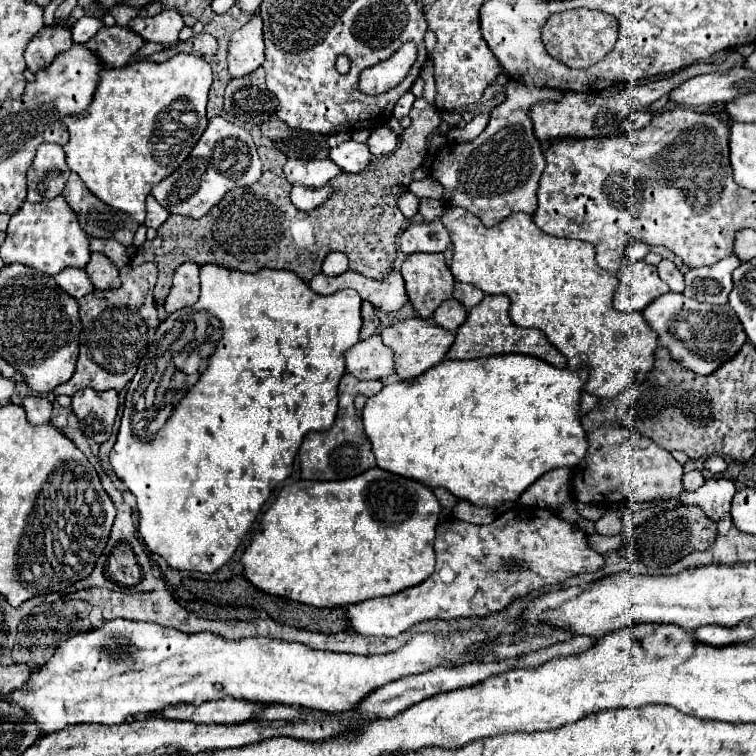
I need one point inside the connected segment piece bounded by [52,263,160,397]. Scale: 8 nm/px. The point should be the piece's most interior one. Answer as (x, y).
(118, 326)

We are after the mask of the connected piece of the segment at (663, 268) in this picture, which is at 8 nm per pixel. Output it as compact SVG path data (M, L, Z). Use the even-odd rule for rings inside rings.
M668 259L660 261L658 263L658 273L668 283L670 291L674 291L674 293L682 293L684 291L684 275L676 269L676 265L672 261L668 261Z

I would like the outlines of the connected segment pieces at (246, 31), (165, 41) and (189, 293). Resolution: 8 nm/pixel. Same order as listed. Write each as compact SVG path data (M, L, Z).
M254 15L244 27L240 27L228 49L228 67L232 77L244 77L264 63L264 41L262 41L262 19Z
M168 9L162 11L156 17L136 17L128 21L128 29L138 33L144 41L154 41L164 47L172 47L178 43L178 33L184 27L182 15L178 9Z
M184 263L176 269L172 289L164 303L164 309L168 313L190 307L198 301L198 273L200 273L200 267L196 263Z

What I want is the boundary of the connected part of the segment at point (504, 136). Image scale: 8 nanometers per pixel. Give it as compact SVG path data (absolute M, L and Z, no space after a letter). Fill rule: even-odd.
M510 81L506 85L506 101L498 105L490 113L490 121L486 129L470 143L454 143L440 151L438 159L432 165L432 177L444 187L444 203L468 209L470 213L476 213L484 225L492 227L512 213L528 213L532 215L536 211L536 191L538 191L538 179L544 171L544 155L540 141L534 137L532 121L528 117L530 109L538 101L560 101L562 91L556 89L536 89L534 85L520 85L518 81Z

